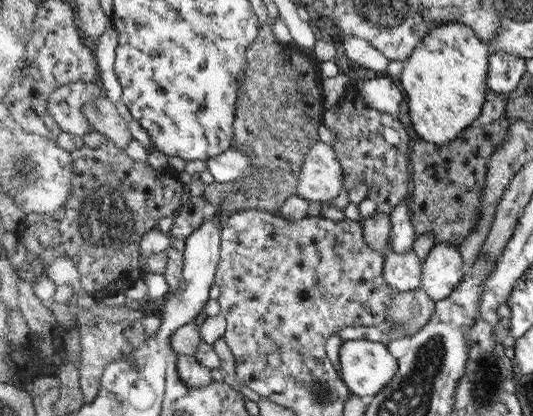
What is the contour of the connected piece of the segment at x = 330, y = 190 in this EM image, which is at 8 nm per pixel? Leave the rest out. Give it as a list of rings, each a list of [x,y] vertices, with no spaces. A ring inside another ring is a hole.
[[[318,141],[307,153],[297,180],[297,195],[309,202],[330,202],[340,194],[344,167],[331,144]]]

